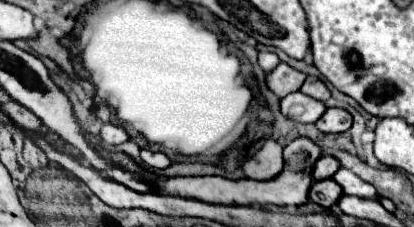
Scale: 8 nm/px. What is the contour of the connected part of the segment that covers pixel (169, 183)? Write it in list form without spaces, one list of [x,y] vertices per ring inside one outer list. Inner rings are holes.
[[[295,139],[291,141],[285,151],[285,169],[281,171],[281,175],[277,175],[271,181],[253,181],[253,179],[239,179],[239,181],[231,181],[231,179],[223,179],[223,177],[177,177],[177,179],[167,179],[167,177],[155,177],[149,171],[143,171],[141,167],[135,165],[135,161],[123,153],[105,153],[103,149],[99,149],[107,159],[113,159],[117,163],[121,163],[121,167],[133,171],[133,173],[143,173],[149,175],[155,183],[155,187],[159,187],[159,193],[169,193],[169,195],[179,195],[179,197],[191,197],[191,199],[199,199],[205,203],[215,203],[215,205],[281,205],[281,207],[301,207],[309,201],[309,187],[313,183],[313,163],[317,163],[317,159],[323,155],[323,151],[311,141],[311,139]]]

